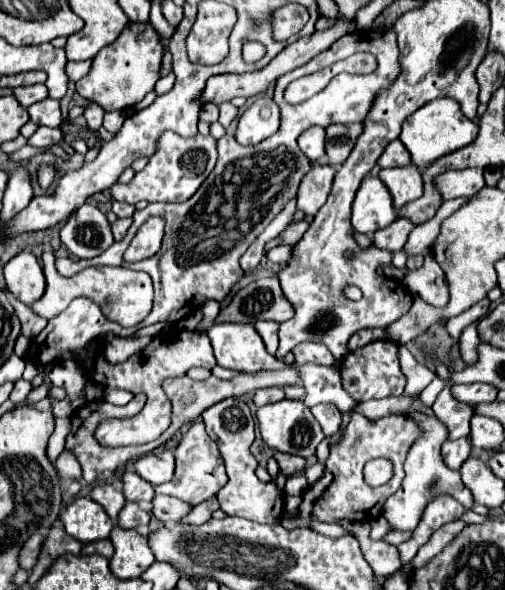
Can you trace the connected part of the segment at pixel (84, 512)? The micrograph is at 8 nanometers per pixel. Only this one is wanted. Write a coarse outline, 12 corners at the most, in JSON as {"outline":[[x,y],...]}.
{"outline":[[89,496],[75,498],[59,516],[83,544],[107,538],[107,512]]}

